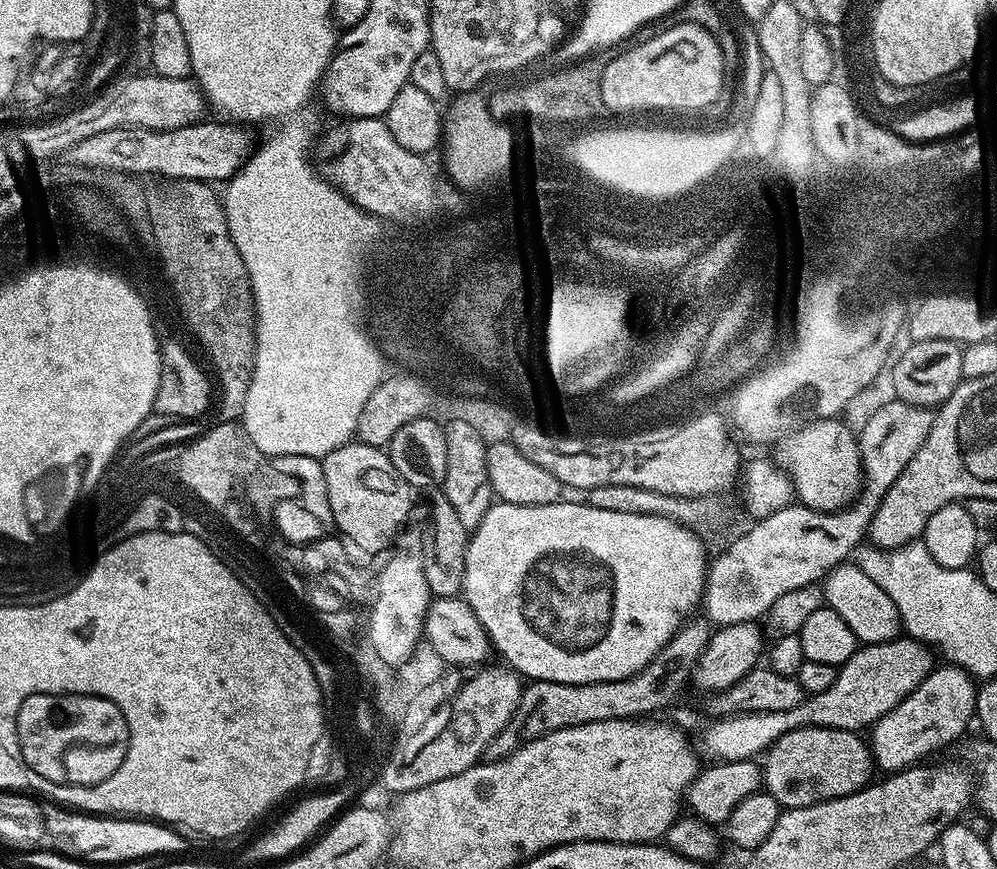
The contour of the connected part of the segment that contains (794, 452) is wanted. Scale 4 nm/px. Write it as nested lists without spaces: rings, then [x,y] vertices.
[[[840,418],[816,420],[785,436],[775,445],[775,463],[792,479],[795,499],[816,512],[839,512],[860,494],[864,471],[860,465],[860,446],[855,431]]]

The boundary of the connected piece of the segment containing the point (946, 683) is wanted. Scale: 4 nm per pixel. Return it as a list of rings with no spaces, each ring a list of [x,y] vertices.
[[[947,662],[930,673],[905,700],[898,702],[870,729],[870,749],[881,773],[900,772],[927,761],[931,752],[952,744],[973,723],[976,714],[977,681],[964,668]]]

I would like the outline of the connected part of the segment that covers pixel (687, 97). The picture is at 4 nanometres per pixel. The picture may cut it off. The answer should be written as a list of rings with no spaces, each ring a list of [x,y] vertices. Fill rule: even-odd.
[[[675,24],[662,30],[662,34],[654,34],[650,42],[613,55],[602,74],[602,100],[605,109],[613,108],[616,112],[648,112],[651,108],[681,108],[684,112],[692,112],[695,108],[711,109],[721,92],[725,91],[724,75],[722,50],[716,44],[715,35],[697,24]]]

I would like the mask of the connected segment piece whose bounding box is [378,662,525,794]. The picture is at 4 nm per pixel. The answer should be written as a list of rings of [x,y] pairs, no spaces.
[[[492,662],[483,666],[456,666],[451,670],[444,670],[448,672],[441,671],[432,679],[428,702],[412,707],[409,719],[396,730],[394,759],[379,769],[378,780],[379,783],[384,783],[386,791],[396,792],[395,794],[413,792],[422,786],[442,782],[442,778],[454,778],[454,774],[462,774],[462,770],[470,770],[470,766],[481,763],[490,742],[518,710],[520,695],[525,690],[525,685],[517,673],[507,666],[499,667],[495,668]]]

